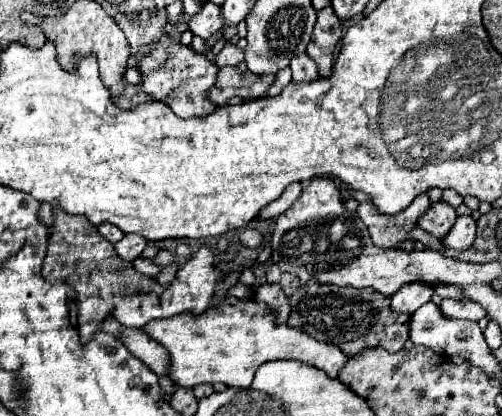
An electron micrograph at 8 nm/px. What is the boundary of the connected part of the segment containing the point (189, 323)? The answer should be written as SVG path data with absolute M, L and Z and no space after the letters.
M227 296L221 306L211 306L201 316L177 314L173 318L153 320L145 326L145 334L169 350L171 380L183 388L193 388L205 382L249 388L255 370L269 360L299 360L337 378L343 364L349 360L337 346L321 344L289 324L277 324L269 306L233 296Z

